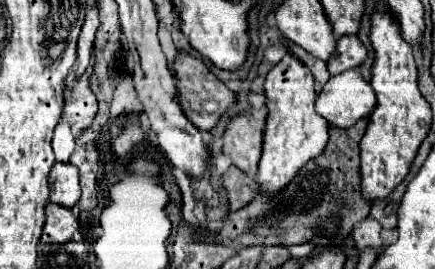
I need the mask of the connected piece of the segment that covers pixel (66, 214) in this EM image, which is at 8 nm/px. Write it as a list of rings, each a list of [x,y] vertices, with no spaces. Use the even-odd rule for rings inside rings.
[[[56,203],[46,205],[46,225],[42,233],[44,243],[68,243],[78,229],[82,229],[82,223],[70,209]]]

